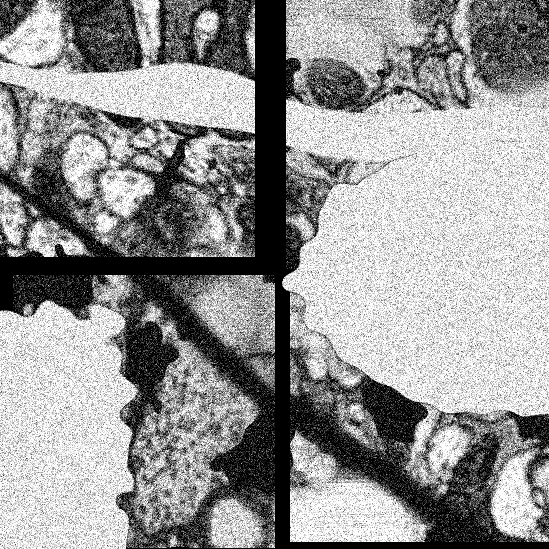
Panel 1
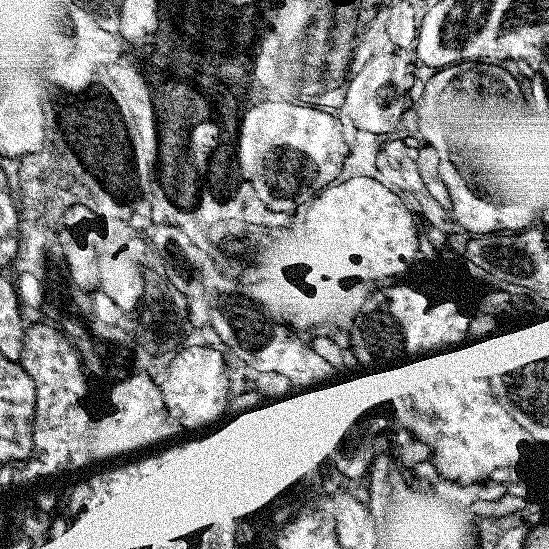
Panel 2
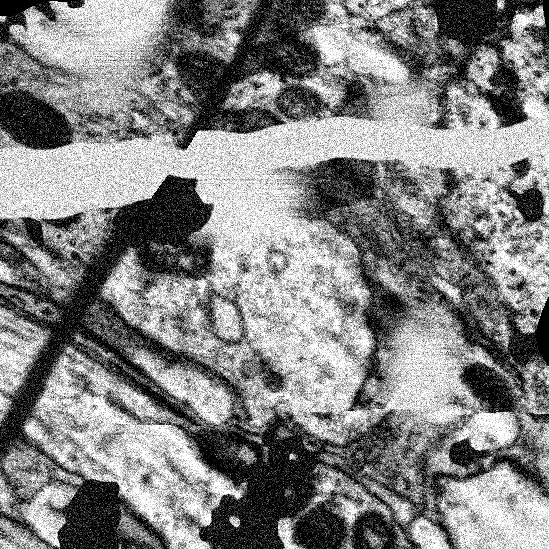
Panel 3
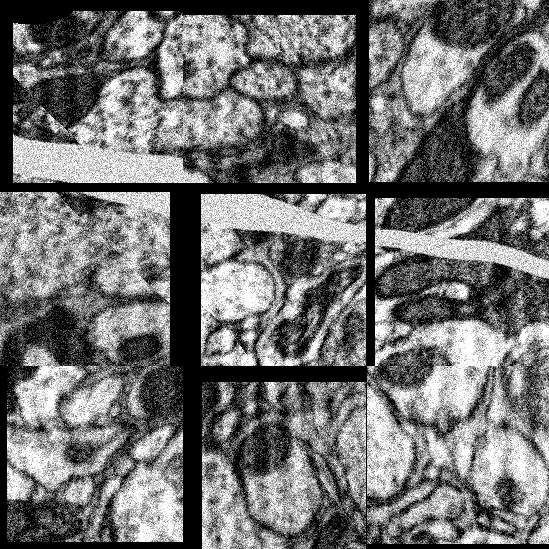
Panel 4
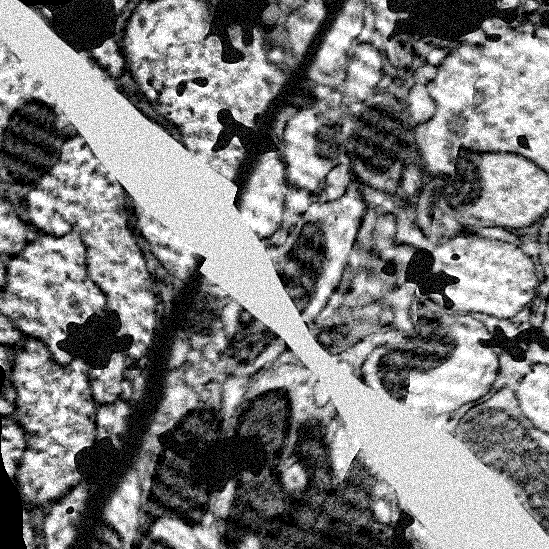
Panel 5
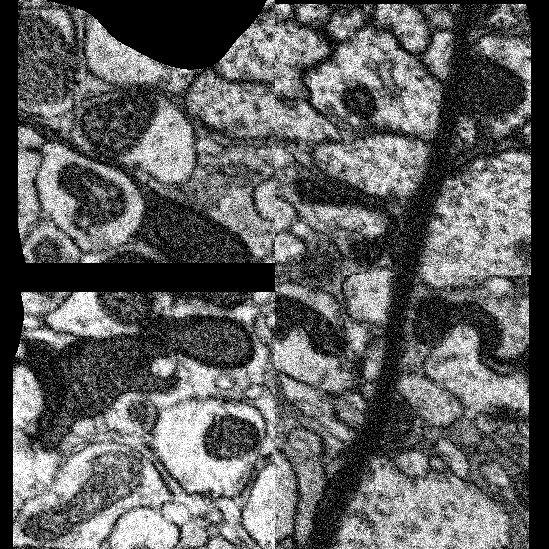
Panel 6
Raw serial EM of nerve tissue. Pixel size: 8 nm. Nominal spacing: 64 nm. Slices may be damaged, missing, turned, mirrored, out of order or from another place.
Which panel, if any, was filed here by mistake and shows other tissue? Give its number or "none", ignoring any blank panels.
3

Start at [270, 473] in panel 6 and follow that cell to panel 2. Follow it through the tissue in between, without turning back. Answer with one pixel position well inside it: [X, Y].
[356, 229]

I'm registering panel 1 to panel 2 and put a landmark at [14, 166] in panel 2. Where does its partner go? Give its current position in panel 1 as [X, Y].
[26, 99]

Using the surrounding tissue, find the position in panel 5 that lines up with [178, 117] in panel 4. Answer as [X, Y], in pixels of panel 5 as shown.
[104, 246]

